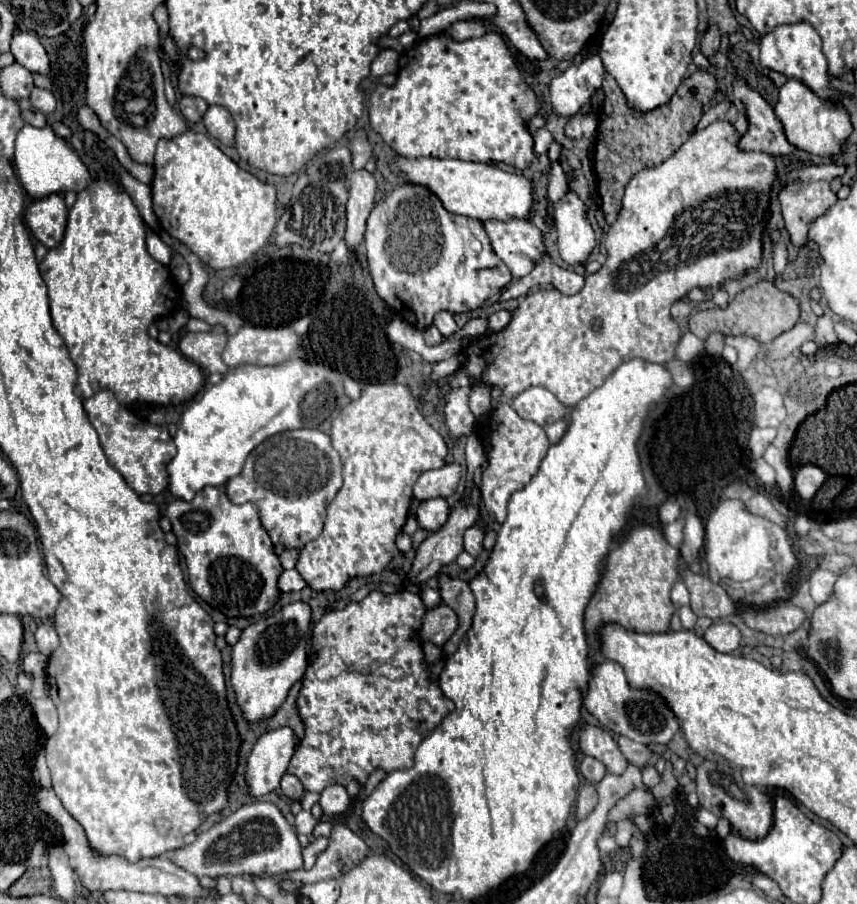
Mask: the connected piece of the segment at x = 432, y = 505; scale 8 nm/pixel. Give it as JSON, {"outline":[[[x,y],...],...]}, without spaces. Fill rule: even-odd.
{"outline":[[[433,498],[429,502],[421,502],[417,508],[417,520],[423,528],[437,532],[449,518],[449,506],[445,498]]]}

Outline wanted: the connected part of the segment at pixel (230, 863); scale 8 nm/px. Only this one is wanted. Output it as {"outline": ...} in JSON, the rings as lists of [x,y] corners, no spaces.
{"outline":[[[251,802],[241,806],[231,816],[199,834],[193,844],[175,850],[171,858],[179,868],[195,874],[197,878],[219,878],[237,874],[279,876],[303,866],[301,844],[281,810],[271,802]]]}

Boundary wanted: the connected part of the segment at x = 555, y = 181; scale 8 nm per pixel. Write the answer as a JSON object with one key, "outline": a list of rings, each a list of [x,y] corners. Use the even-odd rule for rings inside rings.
{"outline":[[[556,161],[551,165],[548,181],[548,199],[554,204],[558,202],[569,189],[560,161]]]}

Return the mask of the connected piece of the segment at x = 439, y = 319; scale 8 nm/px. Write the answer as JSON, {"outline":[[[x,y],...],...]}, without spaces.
{"outline":[[[445,310],[435,314],[433,324],[439,328],[439,332],[441,332],[443,336],[451,336],[451,334],[457,330],[457,324],[455,324],[455,320],[453,320],[453,314],[451,314],[451,312],[445,312]]]}

